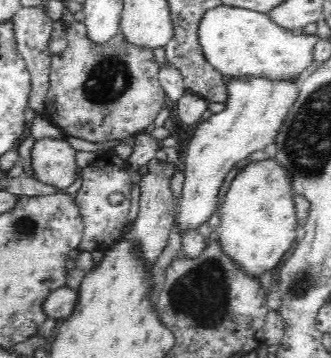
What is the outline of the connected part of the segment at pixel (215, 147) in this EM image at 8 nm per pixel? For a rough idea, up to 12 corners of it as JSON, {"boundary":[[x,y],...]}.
{"boundary":[[225,83],[199,121],[183,155],[174,219],[216,214],[224,175],[275,143],[300,86]]}

